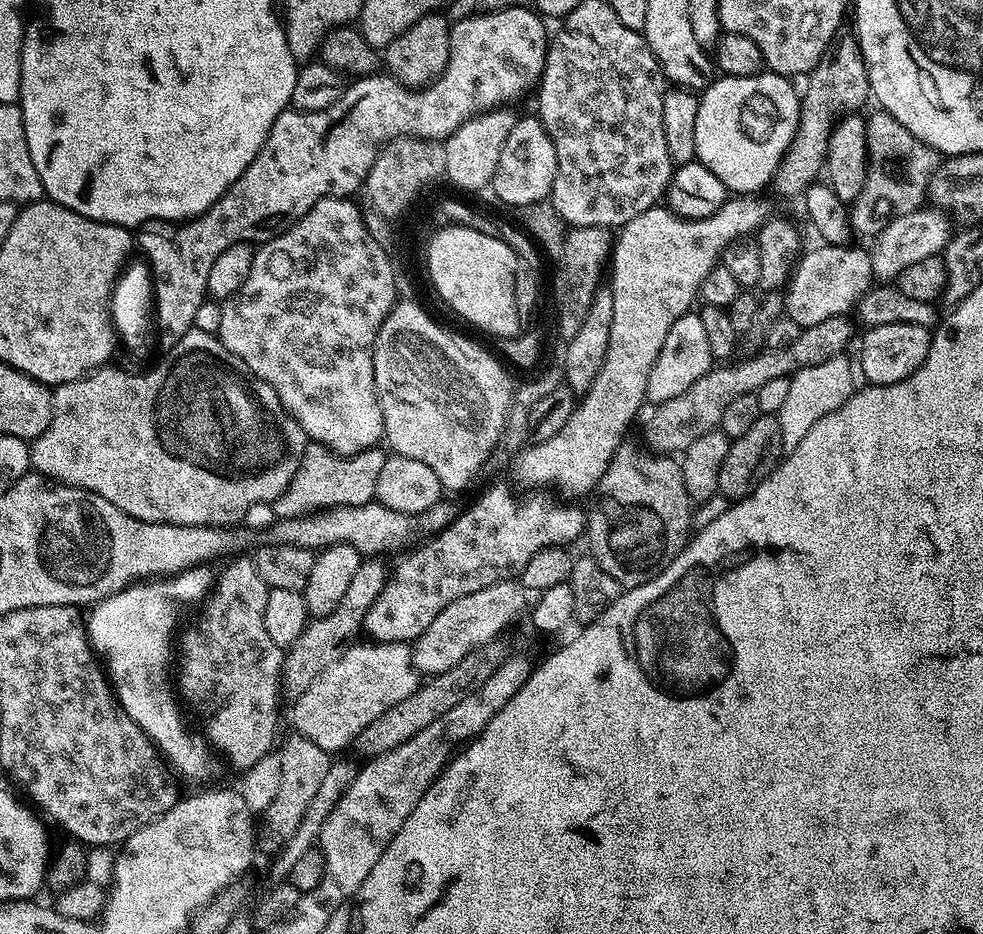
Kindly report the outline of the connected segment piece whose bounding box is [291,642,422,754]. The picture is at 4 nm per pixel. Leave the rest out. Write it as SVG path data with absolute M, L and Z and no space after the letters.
M357 642L353 644L334 666L326 666L310 686L291 705L292 724L297 733L317 746L322 746L330 754L336 754L339 748L347 749L352 739L374 718L386 714L390 706L398 706L422 683L421 673L416 671L412 660L412 648L408 644L378 644L375 642Z

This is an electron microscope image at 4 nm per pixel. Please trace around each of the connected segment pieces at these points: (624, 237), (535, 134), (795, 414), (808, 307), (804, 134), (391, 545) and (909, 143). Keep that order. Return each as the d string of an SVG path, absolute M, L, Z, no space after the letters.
M729 198L725 200L721 208L714 214L710 214L706 218L698 218L697 220L687 220L681 216L676 215L671 208L667 206L657 206L646 210L642 214L638 214L638 218L630 218L630 222L626 222L624 227L619 229L618 235L614 240L614 247L610 253L610 272L612 268L612 281L610 287L614 294L614 319L610 326L610 342L606 346L606 358L602 362L602 366L598 370L598 374L594 378L592 387L587 392L579 397L576 408L570 414L570 418L566 418L566 426L562 426L562 430L558 430L558 434L554 434L554 438L550 438L546 442L537 444L535 442L529 443L519 454L517 454L510 461L510 469L516 475L516 480L520 484L557 484L564 492L573 492L578 496L582 492L588 492L597 487L602 478L602 474L606 470L606 466L612 460L612 456L621 444L625 441L624 434L628 430L632 419L640 412L640 407L645 407L646 404L646 382L650 379L650 370L654 366L654 362L658 358L658 354L662 350L662 342L666 342L666 334L670 330L670 326L674 326L674 322L678 322L678 318L682 318L685 312L693 307L692 299L697 299L702 282L706 278L706 274L710 274L710 270L715 268L717 264L721 263L724 255L724 247L732 240L739 240L747 237L744 228L749 228L751 233L764 227L768 216L768 204L764 200L756 200L760 198Z
M521 115L514 130L510 130L510 138L502 142L502 158L498 158L498 170L494 170L490 192L502 203L509 204L509 209L512 210L528 206L532 202L547 200L552 195L557 170L558 154L554 150L550 134L535 115Z
M842 354L832 356L830 359L814 364L814 366L800 368L790 378L790 389L782 410L778 413L782 438L785 449L792 449L810 434L814 422L826 418L834 410L838 410L852 395L854 386L850 375L849 359Z
M821 243L820 248L812 248L803 253L794 265L794 271L787 281L788 293L782 296L782 312L787 319L792 320L800 329L815 326L828 318L843 316L851 313L859 304L861 296L873 287L874 277L872 274L871 251L860 248L852 248L851 243L844 245L830 245Z
M852 34L837 35L807 80L808 89L803 89L802 92L796 136L792 139L792 144L770 183L772 188L776 187L776 192L780 196L796 196L815 182L816 175L819 172L821 175L824 168L824 160L828 156L828 139L838 114L860 110L860 107L870 100L868 71L864 59L860 56L860 44Z
M373 502L362 506L325 508L323 512L313 512L311 516L276 520L266 536L273 544L293 544L313 550L323 550L330 544L349 544L360 551L361 557L380 558L385 555L383 552L396 552L403 544L411 545L419 528L428 532L424 534L435 534L448 527L457 515L457 509L452 509L447 502L436 504L419 517L398 514L398 510Z
M876 110L866 120L868 129L864 137L868 140L868 169L866 182L856 200L851 201L851 228L857 237L876 237L882 229L890 226L894 218L915 212L925 203L928 184L938 167L938 153L926 142L914 138L902 122L895 120L889 112Z

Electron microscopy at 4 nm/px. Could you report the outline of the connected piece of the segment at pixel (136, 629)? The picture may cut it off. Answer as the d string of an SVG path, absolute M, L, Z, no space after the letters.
M197 566L195 568L185 568L182 572L177 572L174 576L165 576L163 578L153 578L147 582L137 582L128 585L120 592L110 594L105 600L98 600L95 604L91 605L89 616L86 616L86 635L89 644L92 645L93 653L98 654L99 659L102 661L103 667L106 669L106 675L111 683L112 691L115 695L116 701L120 703L120 708L124 711L133 722L144 731L148 737L151 738L152 743L156 746L156 751L160 753L161 757L166 761L169 769L177 777L181 776L184 780L208 780L216 772L216 760L218 761L217 753L214 751L211 744L203 735L197 734L195 736L192 732L187 732L184 729L184 716L180 713L182 709L181 701L178 699L177 693L174 691L174 684L168 681L168 663L173 663L174 660L174 637L177 635L178 627L176 623L180 620L180 607L183 604L196 604L207 601L212 589L214 587L214 572L208 569L208 566Z

